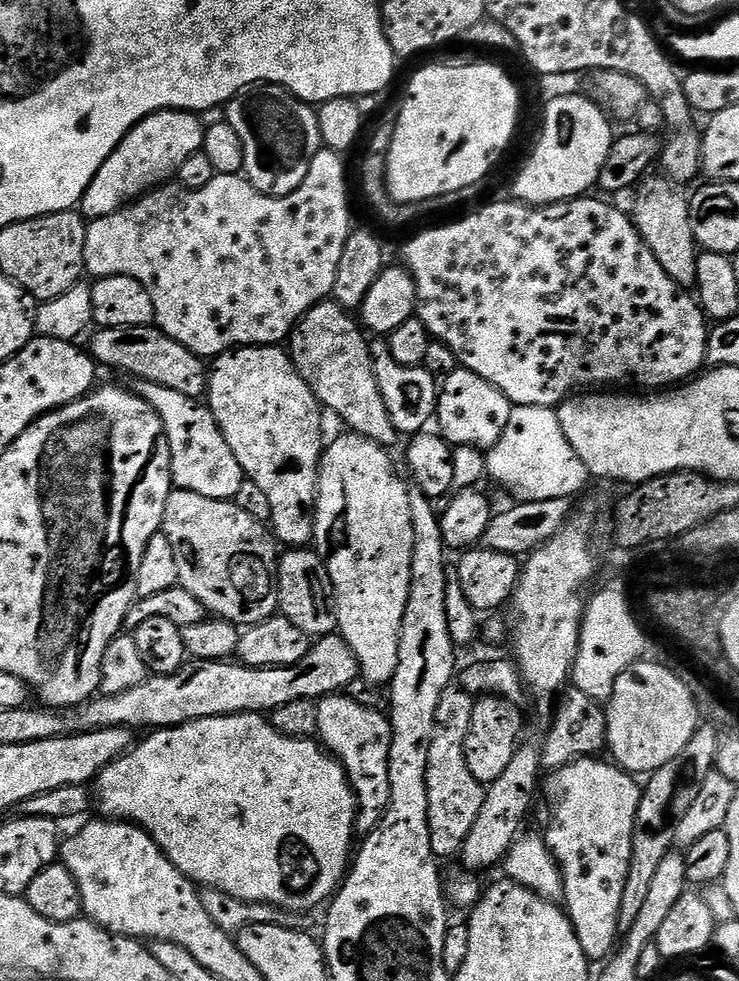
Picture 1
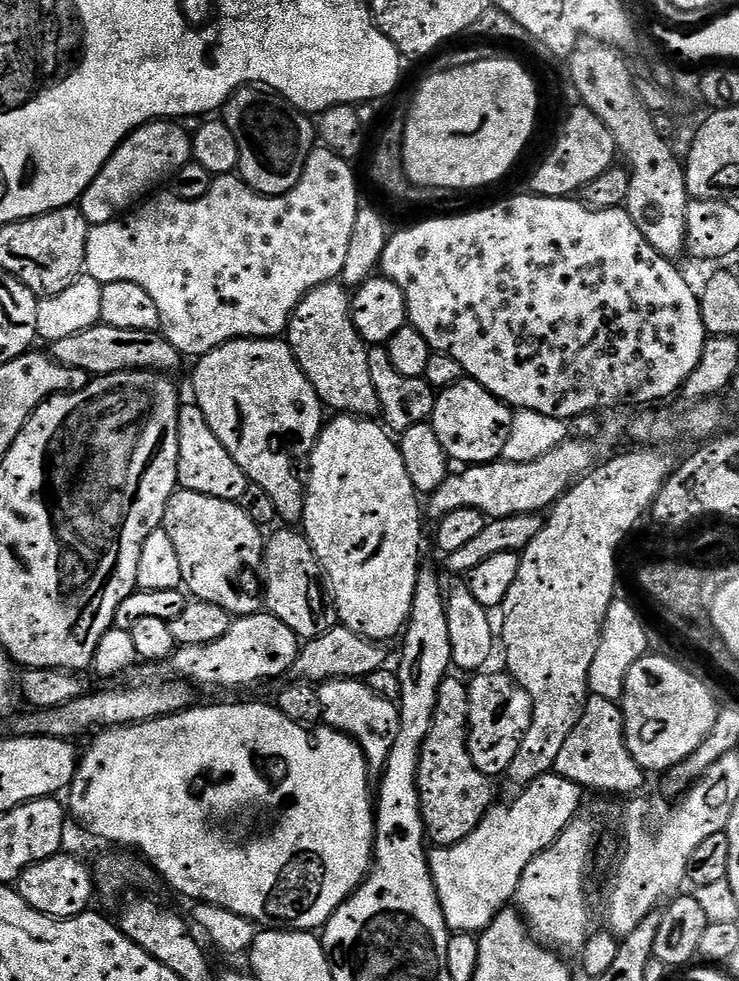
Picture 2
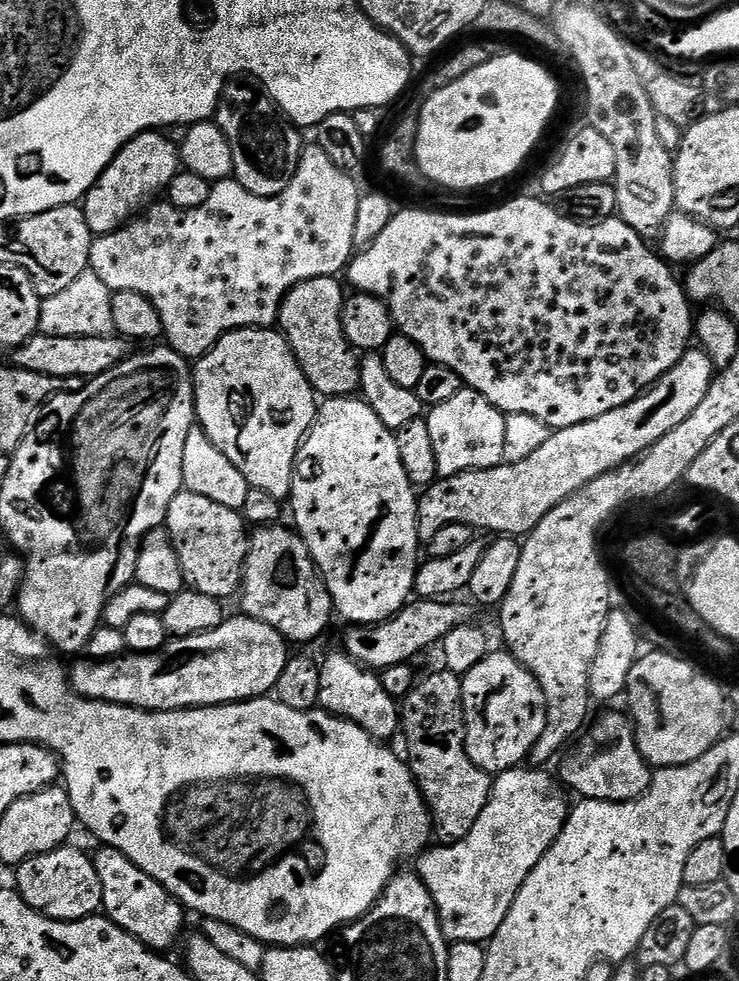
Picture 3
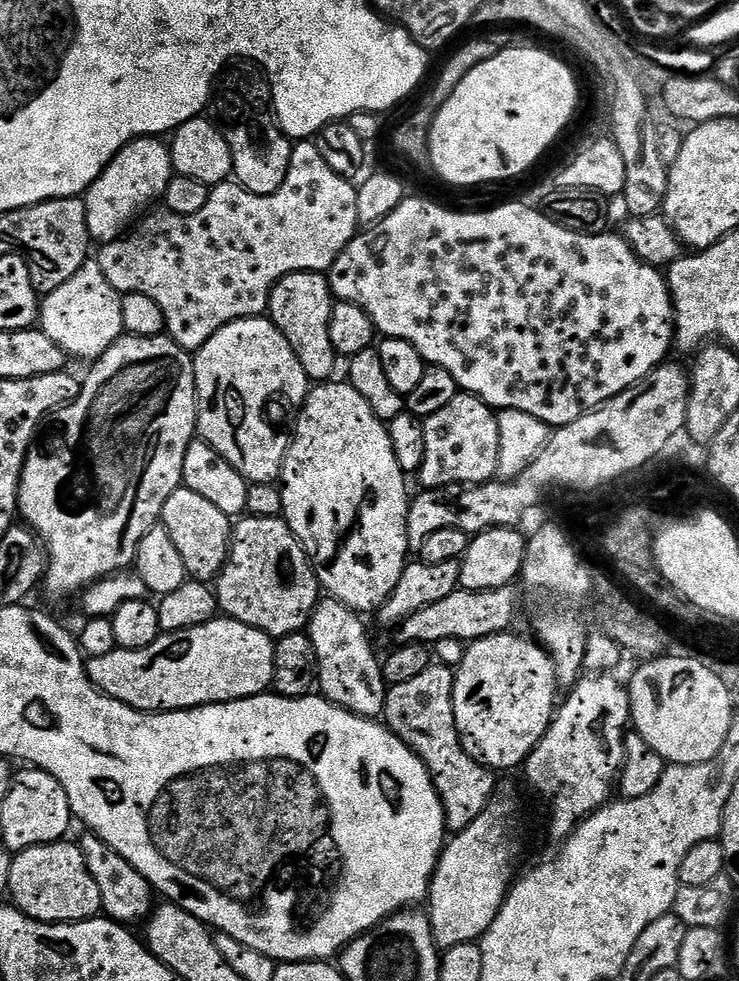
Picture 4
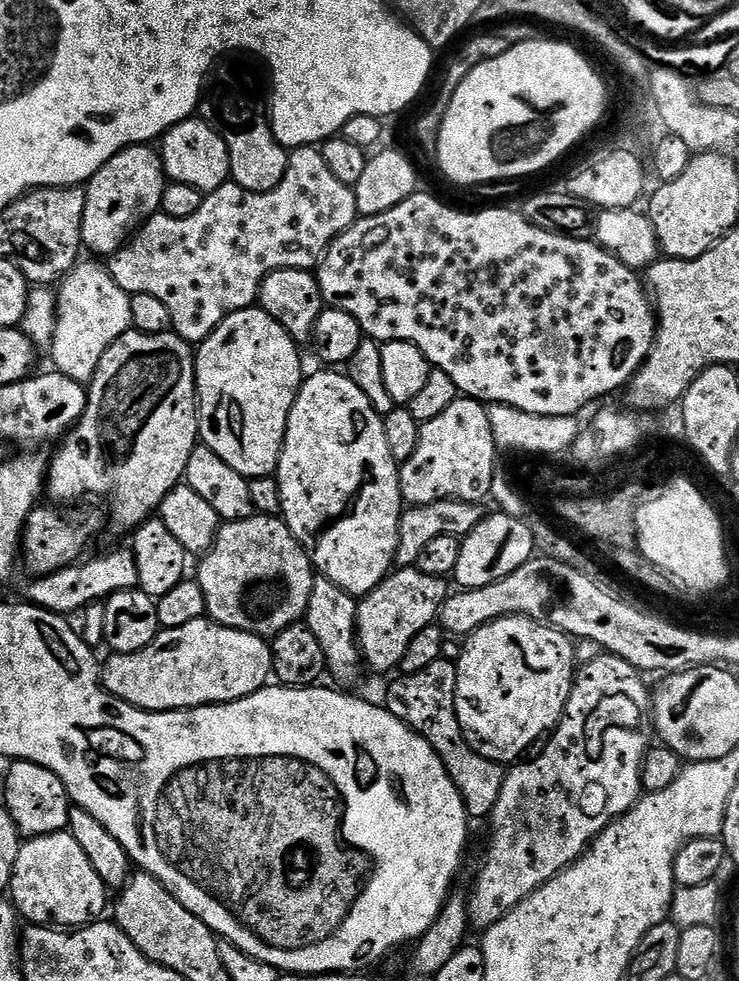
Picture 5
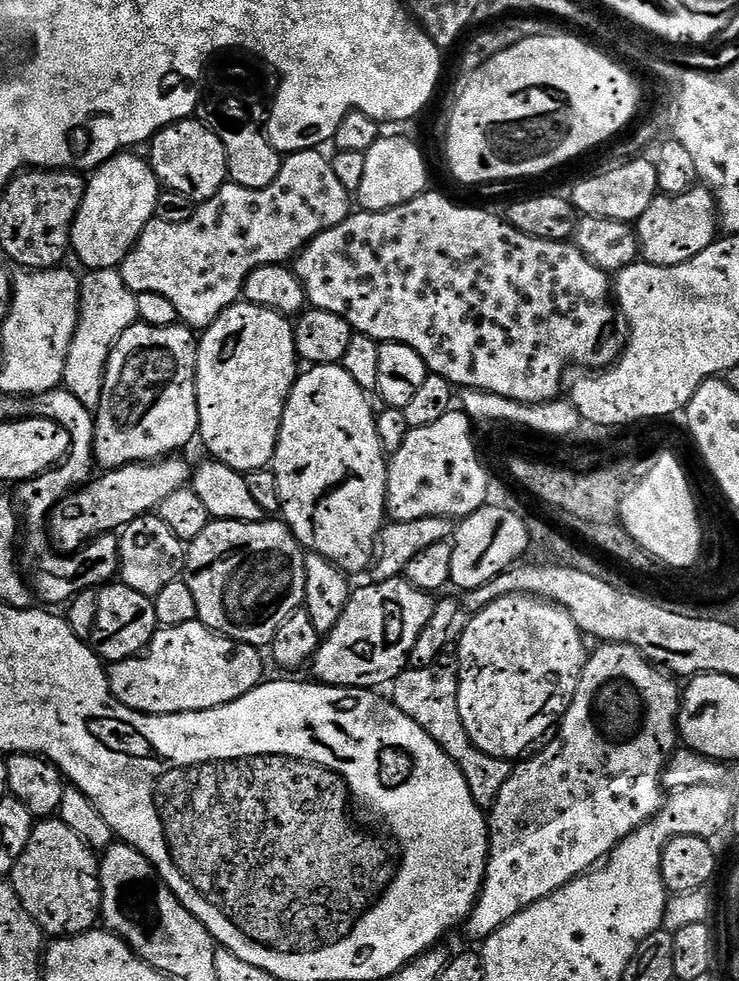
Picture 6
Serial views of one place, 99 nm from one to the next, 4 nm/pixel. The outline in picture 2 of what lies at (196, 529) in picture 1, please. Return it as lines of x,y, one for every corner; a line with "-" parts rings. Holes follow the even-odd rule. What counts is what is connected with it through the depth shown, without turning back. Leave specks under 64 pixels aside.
177,490
166,506
162,526
178,553
183,587
195,599
214,602
236,618
261,611
266,536
258,525
250,522
237,501

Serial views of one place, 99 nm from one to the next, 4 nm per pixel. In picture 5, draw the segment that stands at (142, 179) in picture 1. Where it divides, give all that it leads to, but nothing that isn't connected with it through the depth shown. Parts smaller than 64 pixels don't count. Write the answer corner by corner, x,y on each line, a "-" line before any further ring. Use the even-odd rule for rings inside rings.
133,143
131,148
121,148
115,156
108,157
108,161
92,173
92,179
86,184
83,247
87,251
89,248
93,252
89,253
96,258
110,257
123,248
133,229
159,209
165,183
164,163
160,160
160,153
147,143

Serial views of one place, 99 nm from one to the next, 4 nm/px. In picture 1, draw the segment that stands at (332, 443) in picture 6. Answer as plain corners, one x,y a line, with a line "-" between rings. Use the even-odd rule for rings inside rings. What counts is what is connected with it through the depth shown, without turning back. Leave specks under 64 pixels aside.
345,431
345,436
340,436
336,441
329,443
325,447
320,458
320,481
316,491
316,535
314,537
315,551
324,557
332,591
336,594
336,626
338,634
348,643
350,650
360,663
360,674
363,679
368,680
373,686
391,685
394,678
394,670
398,666
398,646
400,645
400,635
402,634
402,618
406,614
406,602
410,594
410,562
414,558
414,526
410,522
410,494
409,485
404,484
402,477
396,473
396,468
392,465
389,449
383,448
381,444
370,442
370,438
359,436
354,431

